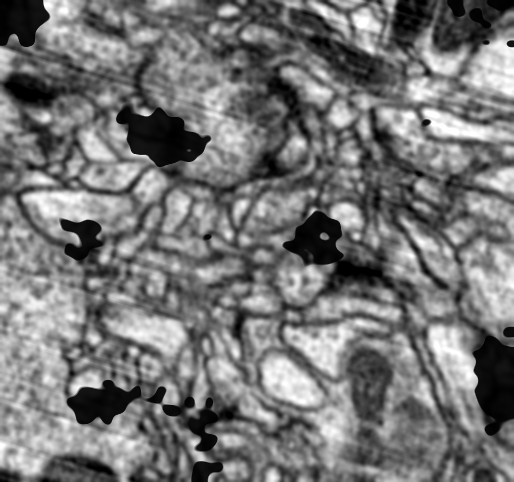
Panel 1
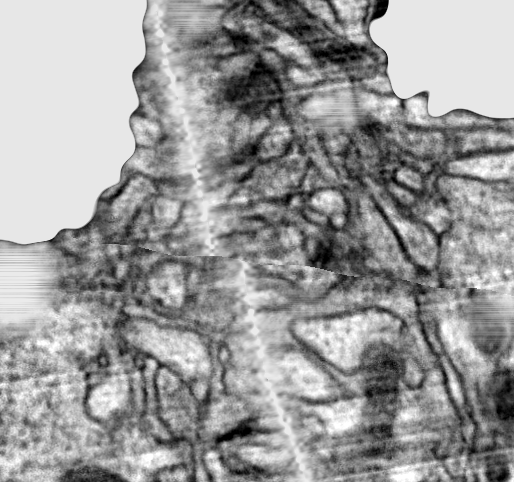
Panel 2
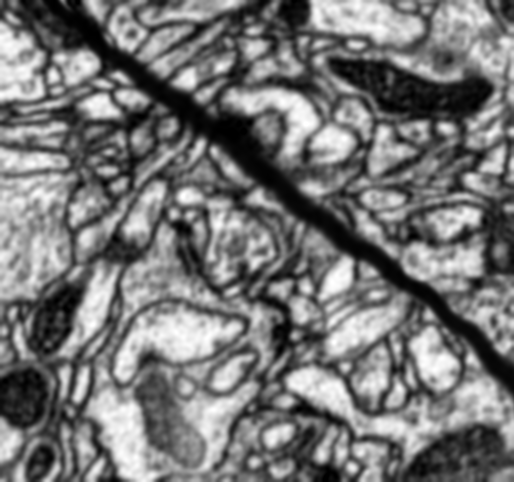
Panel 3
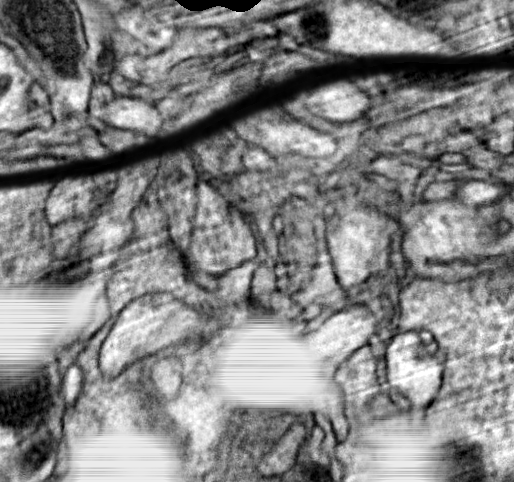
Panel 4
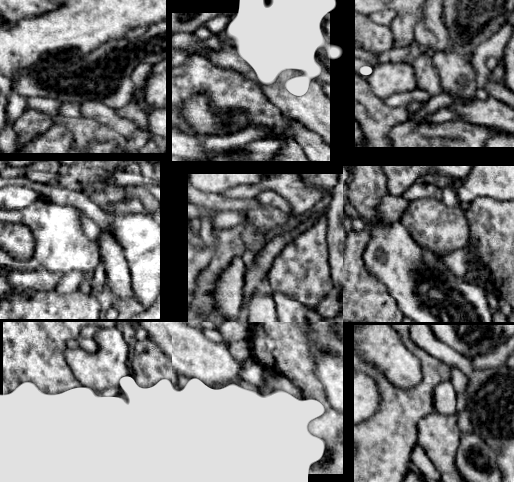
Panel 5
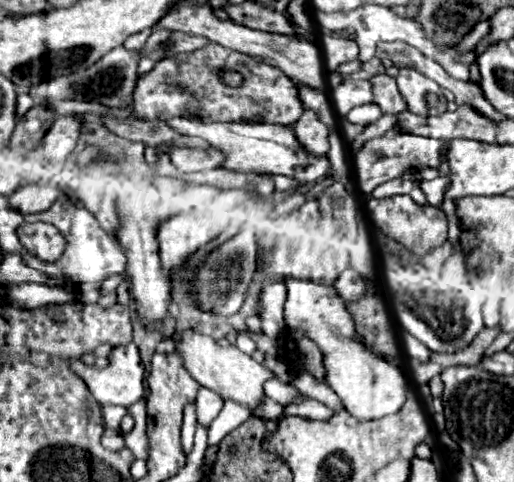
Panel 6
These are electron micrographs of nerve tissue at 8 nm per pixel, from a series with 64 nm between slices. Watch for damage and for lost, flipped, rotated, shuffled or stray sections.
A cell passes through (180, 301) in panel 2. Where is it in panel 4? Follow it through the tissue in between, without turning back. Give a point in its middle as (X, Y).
(364, 234)

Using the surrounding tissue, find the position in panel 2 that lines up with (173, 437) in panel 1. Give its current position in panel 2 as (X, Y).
(190, 450)

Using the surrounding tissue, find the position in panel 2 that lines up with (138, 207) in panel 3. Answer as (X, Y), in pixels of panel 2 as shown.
(374, 211)

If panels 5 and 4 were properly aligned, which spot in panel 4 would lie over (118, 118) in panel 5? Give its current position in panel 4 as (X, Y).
(384, 104)

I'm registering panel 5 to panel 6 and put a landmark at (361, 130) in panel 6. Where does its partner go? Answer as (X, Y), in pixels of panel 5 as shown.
(399, 114)

